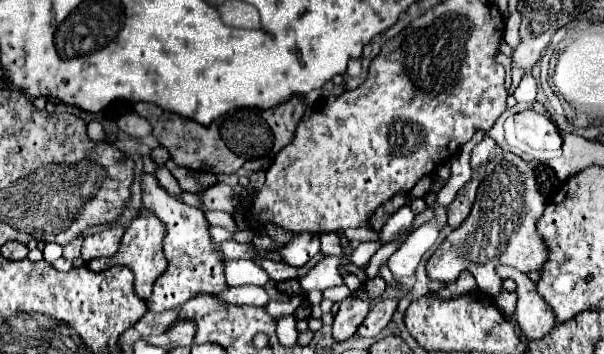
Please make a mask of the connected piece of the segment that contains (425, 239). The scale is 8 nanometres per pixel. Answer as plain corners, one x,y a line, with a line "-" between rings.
440,208
432,222
424,224
422,228
414,230
412,234
408,234
408,238
400,244
400,248
388,260
388,266
396,278
412,276
416,272
424,252
428,252
432,248
432,244
438,238
440,226
444,226
444,224
446,224
446,208

